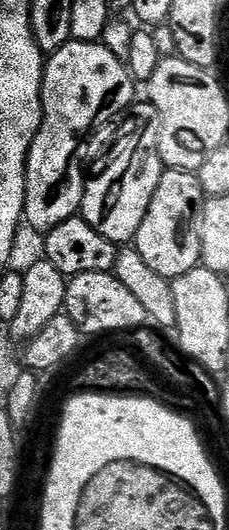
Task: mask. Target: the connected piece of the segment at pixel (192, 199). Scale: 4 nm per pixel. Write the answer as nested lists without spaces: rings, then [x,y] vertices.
[[[167,168],[161,182],[157,182],[153,202],[149,202],[145,222],[141,222],[141,230],[137,230],[133,247],[152,270],[157,270],[157,274],[167,280],[175,280],[181,274],[189,274],[189,270],[200,267],[204,199],[203,187],[195,172]]]

